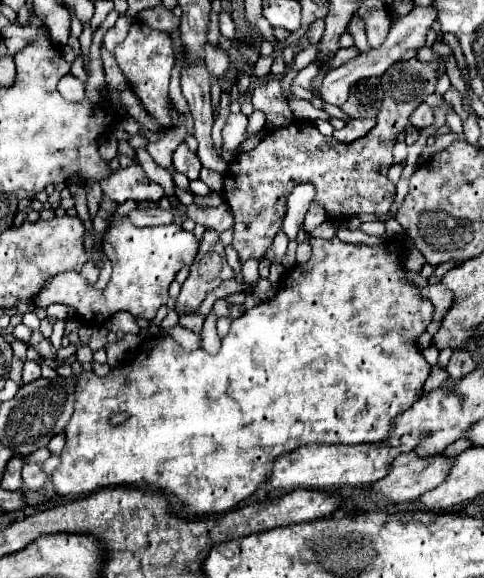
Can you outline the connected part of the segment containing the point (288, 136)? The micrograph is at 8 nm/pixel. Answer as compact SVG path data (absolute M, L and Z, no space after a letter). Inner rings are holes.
M416 58L396 62L380 78L384 88L382 108L376 116L376 126L368 136L344 146L342 142L326 142L314 122L294 120L288 126L274 128L250 152L238 154L224 174L226 204L234 212L234 240L232 246L240 262L248 258L262 258L276 236L286 214L286 196L296 184L314 184L314 202L326 210L330 220L340 220L358 214L386 214L394 202L394 184L388 182L386 172L392 166L392 148L398 134L408 124L408 114L434 92L438 74L436 62L422 64Z

